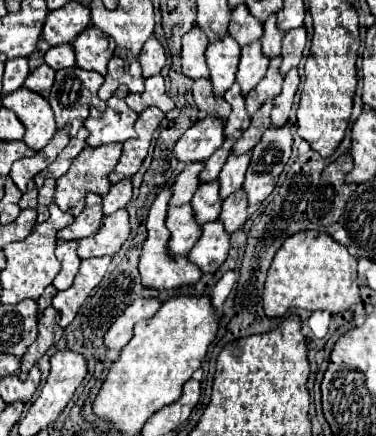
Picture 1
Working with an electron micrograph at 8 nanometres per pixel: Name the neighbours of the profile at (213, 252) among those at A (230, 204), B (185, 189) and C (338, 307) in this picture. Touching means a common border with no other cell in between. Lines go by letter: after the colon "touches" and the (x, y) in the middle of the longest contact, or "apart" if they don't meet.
A: touches (223, 226)
B: apart
C: apart

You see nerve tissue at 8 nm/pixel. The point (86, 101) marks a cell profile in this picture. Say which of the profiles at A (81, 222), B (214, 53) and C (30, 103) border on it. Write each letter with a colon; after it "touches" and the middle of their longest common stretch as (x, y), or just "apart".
A: apart
B: apart
C: touches (53, 113)

